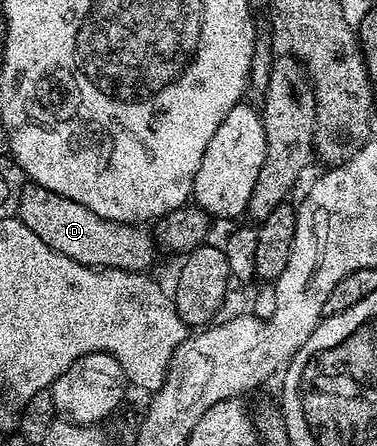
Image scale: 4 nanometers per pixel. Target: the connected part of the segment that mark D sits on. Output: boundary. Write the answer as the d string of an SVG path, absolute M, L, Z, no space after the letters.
M26 182L23 194L19 194L16 219L22 220L27 230L39 234L51 250L88 268L118 268L124 272L145 274L157 256L158 241L152 231L148 232L148 227L99 218L99 214L87 210L87 206L79 206L79 202L71 202L71 198L63 198L63 194L55 194L55 190L47 190L47 186L32 182Z

